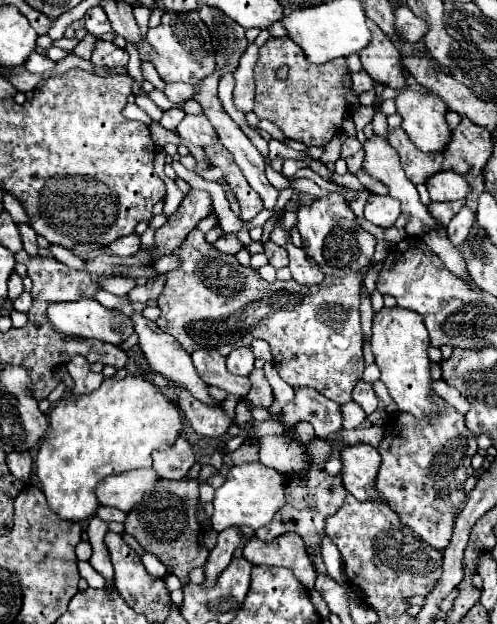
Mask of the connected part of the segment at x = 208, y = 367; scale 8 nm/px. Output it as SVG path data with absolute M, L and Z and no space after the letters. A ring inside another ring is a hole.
M197 350L191 354L197 374L211 386L219 386L235 396L245 396L251 390L251 380L233 376L225 368L225 358L215 350Z

